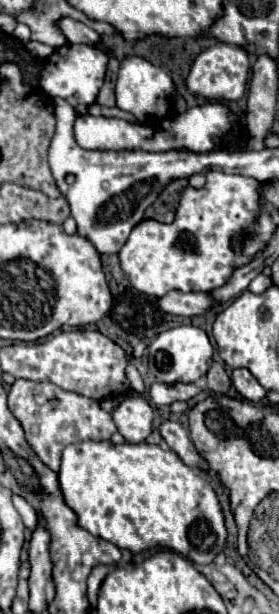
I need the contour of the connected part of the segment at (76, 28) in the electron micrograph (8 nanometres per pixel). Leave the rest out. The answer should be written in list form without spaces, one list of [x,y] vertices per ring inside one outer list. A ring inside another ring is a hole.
[[[60,20],[60,30],[64,32],[64,36],[68,38],[70,44],[88,44],[88,46],[96,46],[102,44],[102,36],[98,32],[94,32],[92,28],[84,26],[82,22],[76,20]]]

